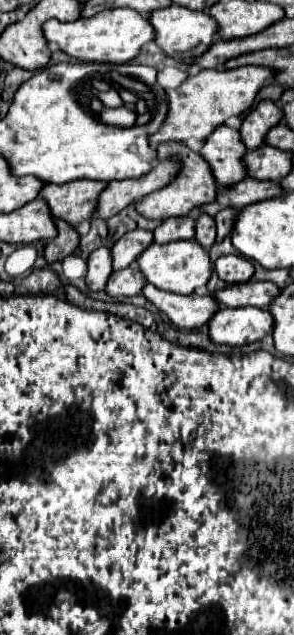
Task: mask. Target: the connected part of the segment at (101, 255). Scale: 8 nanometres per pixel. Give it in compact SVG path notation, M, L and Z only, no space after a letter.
M97 248L95 252L91 252L89 260L87 260L89 272L87 272L87 286L89 290L97 292L103 290L113 268L111 268L111 250L109 248Z

